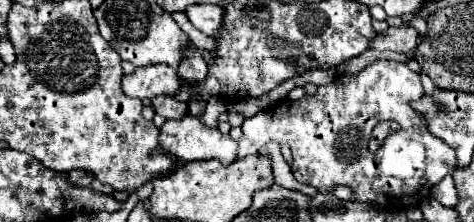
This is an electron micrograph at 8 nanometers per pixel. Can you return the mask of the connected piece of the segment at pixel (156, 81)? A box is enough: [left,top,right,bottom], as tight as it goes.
[123,65,181,99]

